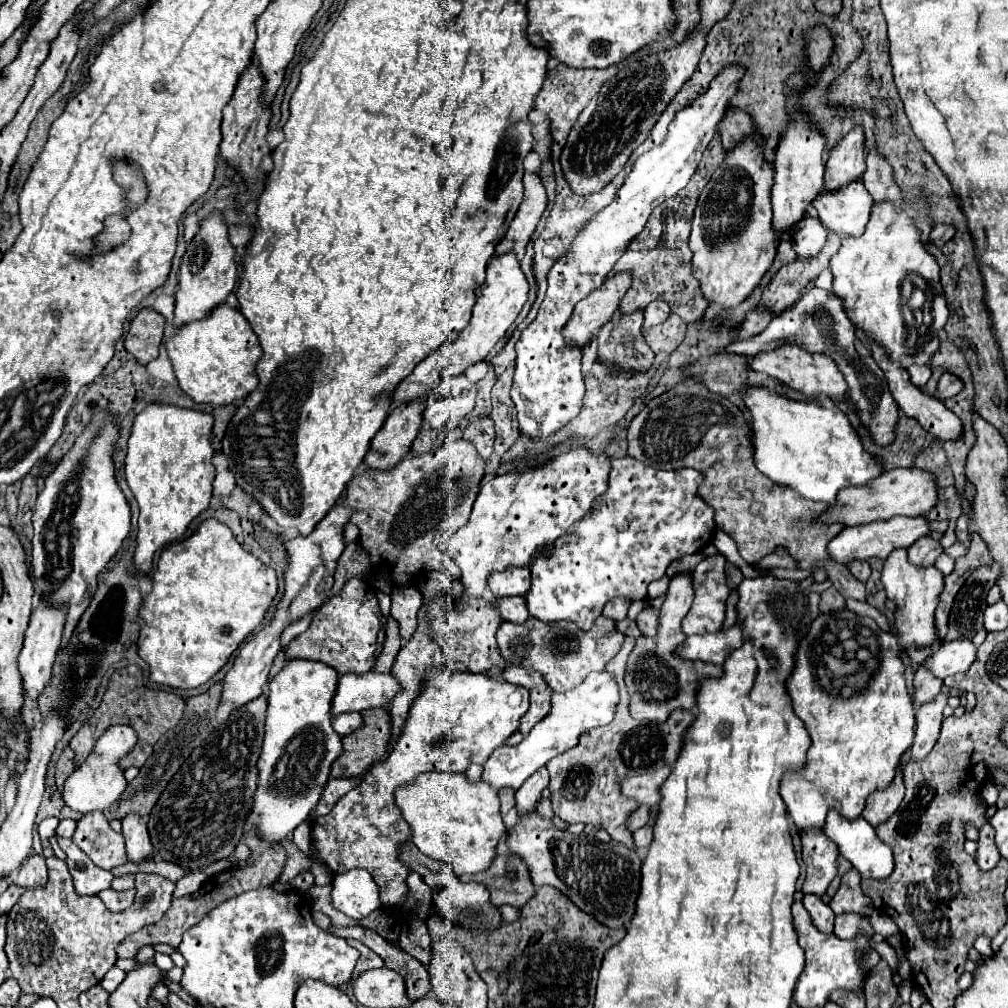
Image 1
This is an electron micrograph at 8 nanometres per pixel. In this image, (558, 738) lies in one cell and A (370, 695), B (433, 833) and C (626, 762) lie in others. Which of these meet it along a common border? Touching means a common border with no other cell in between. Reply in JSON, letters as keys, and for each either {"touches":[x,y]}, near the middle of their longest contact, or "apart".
{"A":"apart","B":{"touches":[488,784]},"C":{"touches":[597,727]}}

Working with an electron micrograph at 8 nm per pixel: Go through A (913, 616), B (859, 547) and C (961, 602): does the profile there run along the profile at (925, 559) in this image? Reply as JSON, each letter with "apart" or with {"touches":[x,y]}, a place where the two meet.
{"A":{"touches":[914,564]},"B":{"touches":[917,540]},"C":"apart"}

